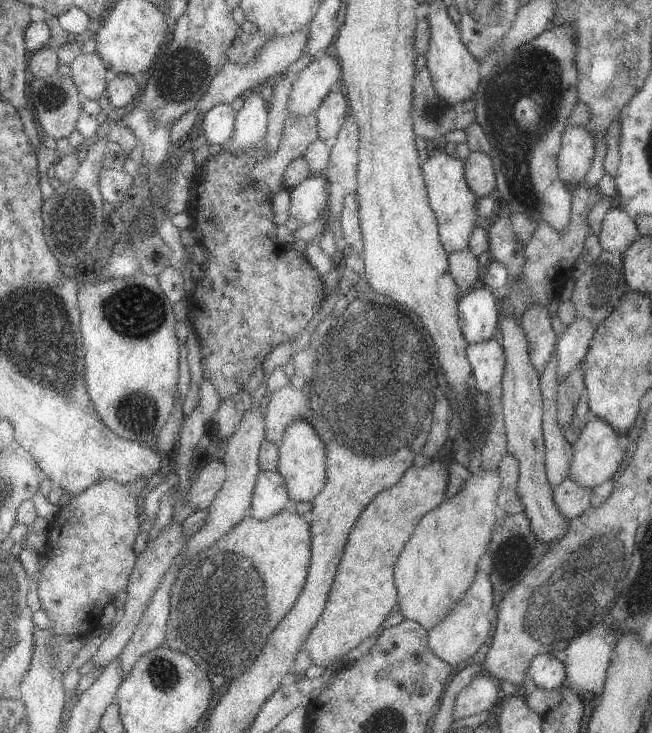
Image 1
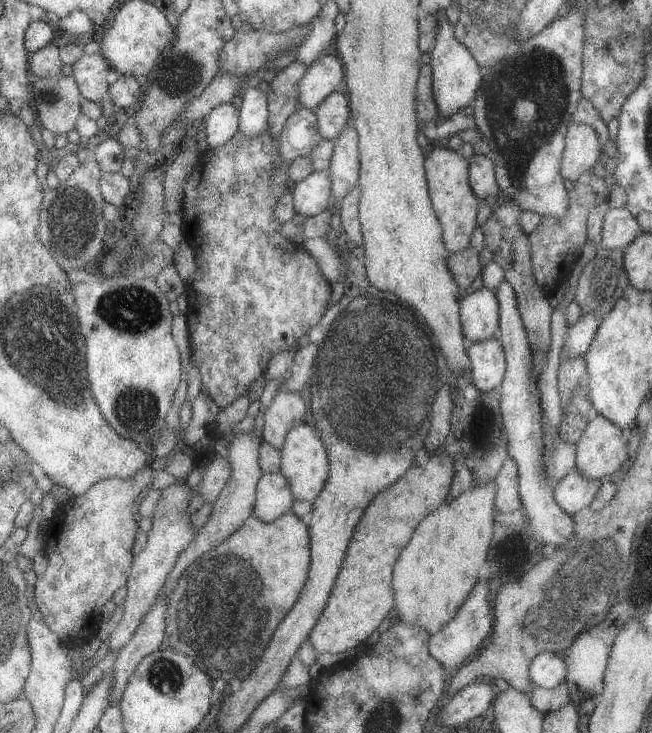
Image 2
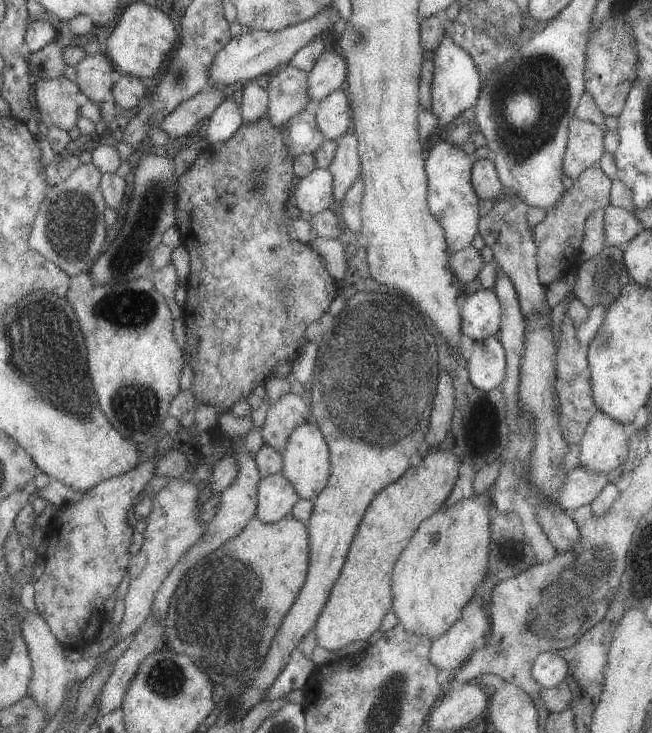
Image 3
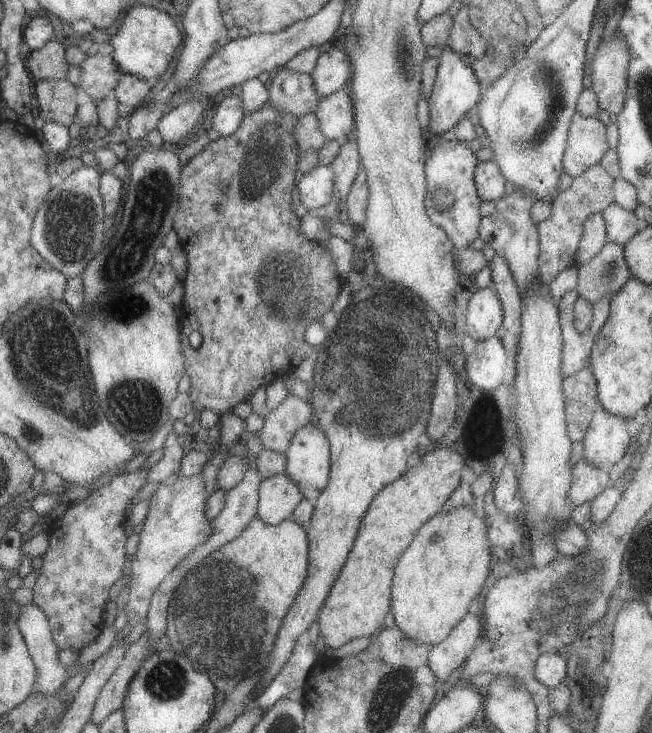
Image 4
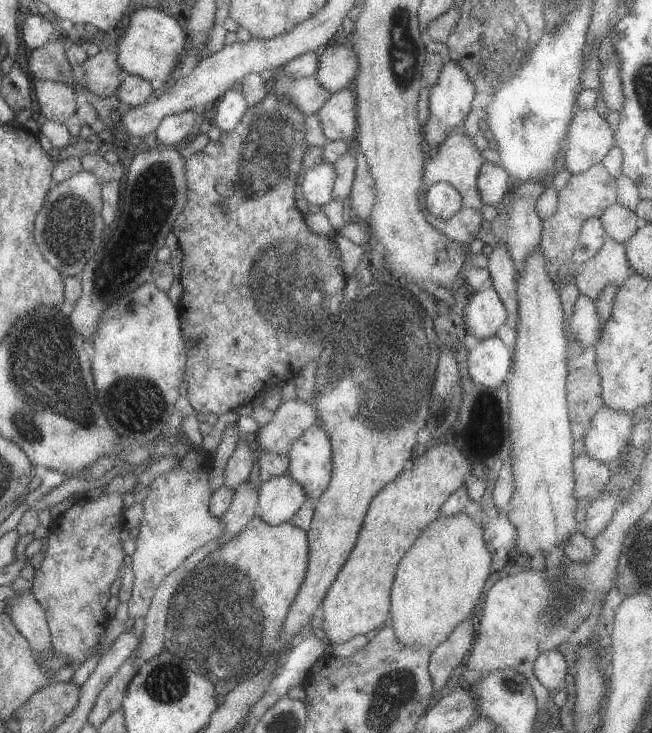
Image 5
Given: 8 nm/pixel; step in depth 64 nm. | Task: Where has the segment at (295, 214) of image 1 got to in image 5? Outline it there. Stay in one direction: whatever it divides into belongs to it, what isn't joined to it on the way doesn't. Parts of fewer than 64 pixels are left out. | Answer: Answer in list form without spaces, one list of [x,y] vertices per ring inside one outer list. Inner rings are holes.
[[[319,164],[311,170],[305,170],[299,176],[299,190],[301,196],[307,200],[309,206],[325,206],[331,200],[331,190],[335,184],[335,168],[333,164]]]

